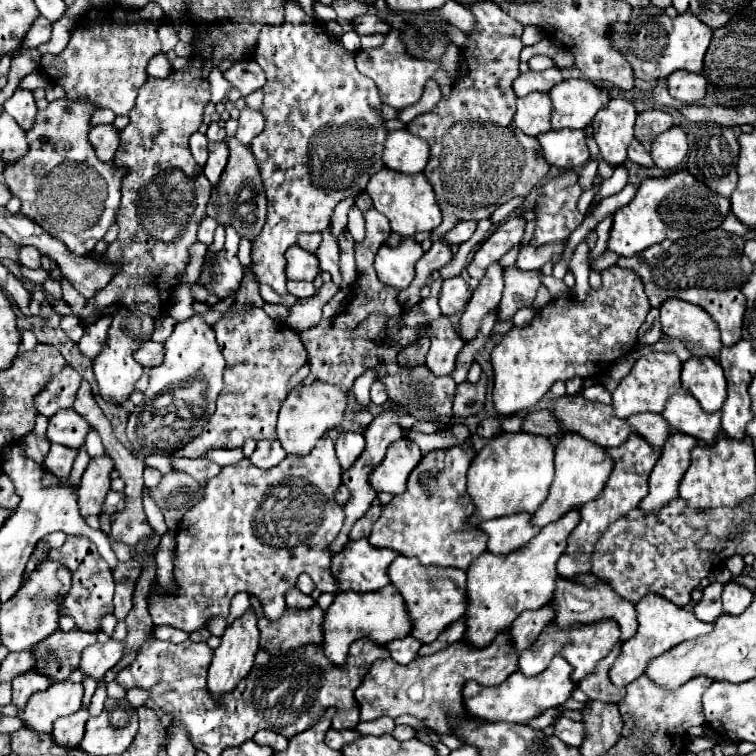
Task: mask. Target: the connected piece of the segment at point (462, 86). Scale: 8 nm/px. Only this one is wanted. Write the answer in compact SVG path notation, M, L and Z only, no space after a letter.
M480 1L480 5L472 5L470 11L476 15L476 31L468 35L468 45L460 49L460 73L450 99L442 99L434 111L418 115L406 125L412 135L426 139L432 151L424 175L434 187L444 217L442 225L432 231L432 235L446 233L464 217L472 221L488 219L502 203L514 197L528 197L550 171L550 165L540 161L540 155L536 153L536 139L520 133L520 129L512 125L512 113L516 111L512 81L518 77L518 57L524 47L520 35L524 27L516 19L508 17L508 13L504 13L494 1Z

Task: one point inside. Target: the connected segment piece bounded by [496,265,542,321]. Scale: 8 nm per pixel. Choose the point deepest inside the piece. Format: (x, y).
(520, 287)

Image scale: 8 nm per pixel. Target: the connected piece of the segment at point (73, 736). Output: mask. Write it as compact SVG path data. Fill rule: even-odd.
M82 707L68 717L60 717L60 721L56 721L56 725L54 725L52 739L64 747L76 747L80 737L84 735L84 725L86 725L88 717L90 717L88 707Z

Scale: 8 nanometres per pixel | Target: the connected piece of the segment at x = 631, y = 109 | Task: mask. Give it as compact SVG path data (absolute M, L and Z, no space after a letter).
M612 99L604 109L600 109L592 121L594 141L600 147L602 159L612 167L618 167L626 161L626 151L634 139L634 121L636 107L626 99Z

